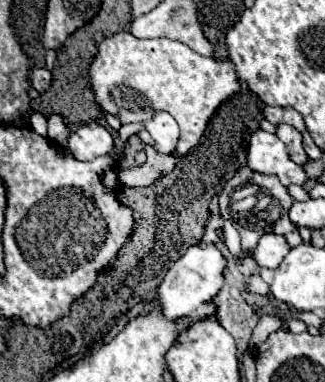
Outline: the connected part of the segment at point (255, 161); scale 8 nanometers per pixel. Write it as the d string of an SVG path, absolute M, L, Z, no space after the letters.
M257 129L257 133L253 133L251 137L247 149L247 165L253 171L277 175L285 187L293 183L297 185L307 183L307 175L303 167L291 161L285 143L277 135L267 133L263 129Z

